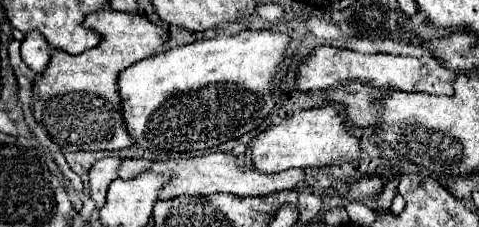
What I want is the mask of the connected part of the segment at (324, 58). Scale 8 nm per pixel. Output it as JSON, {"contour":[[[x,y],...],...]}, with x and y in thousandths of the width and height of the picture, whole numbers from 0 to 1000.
{"contour":[[[668,203],[656,211],[639,264],[622,291],[618,335],[618,388],[647,405],[647,396],[681,396],[689,379],[747,352],[768,379],[789,379],[802,396],[839,396],[839,405],[898,405],[898,414],[931,414],[939,423],[944,361],[956,335],[956,317],[944,317],[914,273],[914,256],[898,247],[823,247],[823,238],[752,238],[718,211],[697,203]]]}

